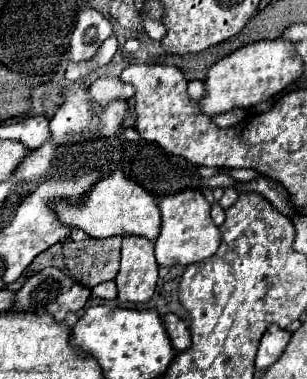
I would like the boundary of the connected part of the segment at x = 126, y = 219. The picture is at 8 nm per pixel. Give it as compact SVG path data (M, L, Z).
M113 172L111 176L97 180L91 190L81 196L81 200L53 200L51 210L57 214L59 222L79 228L93 238L139 234L143 238L155 240L161 226L155 198L139 184L129 180L123 172Z

